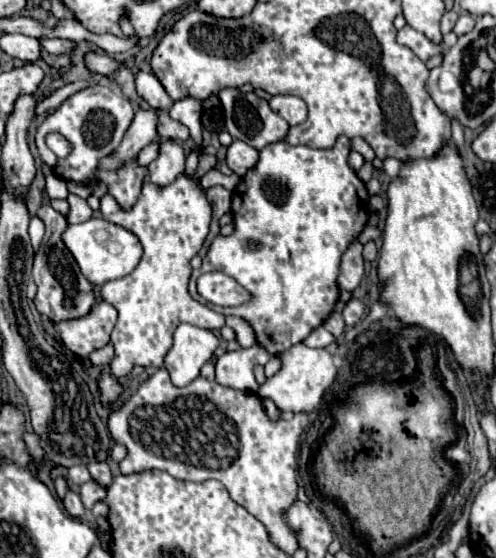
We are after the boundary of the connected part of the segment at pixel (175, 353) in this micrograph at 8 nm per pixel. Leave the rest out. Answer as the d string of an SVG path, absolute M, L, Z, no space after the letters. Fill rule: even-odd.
M182 323L174 331L174 345L164 357L164 367L170 373L170 379L176 387L184 387L192 383L202 365L212 357L218 347L218 339L212 331L202 327L192 327Z

